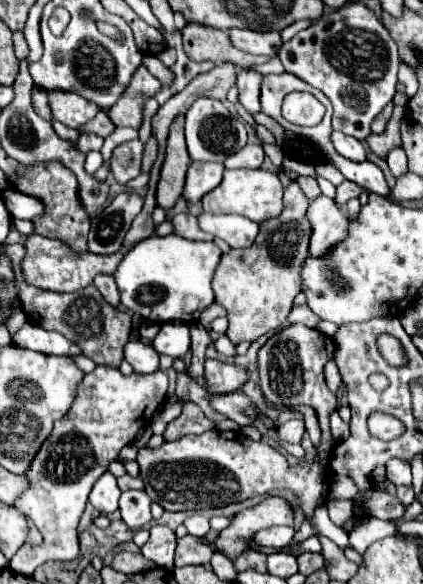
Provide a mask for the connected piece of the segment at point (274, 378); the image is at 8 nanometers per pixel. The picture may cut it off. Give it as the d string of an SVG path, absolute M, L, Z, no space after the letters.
M291 325L281 333L273 335L257 355L259 363L259 381L263 395L279 405L309 405L319 415L319 425L322 431L321 443L316 448L316 456L325 459L331 450L330 415L335 411L335 393L327 389L323 367L335 355L335 341L317 329L305 325Z

